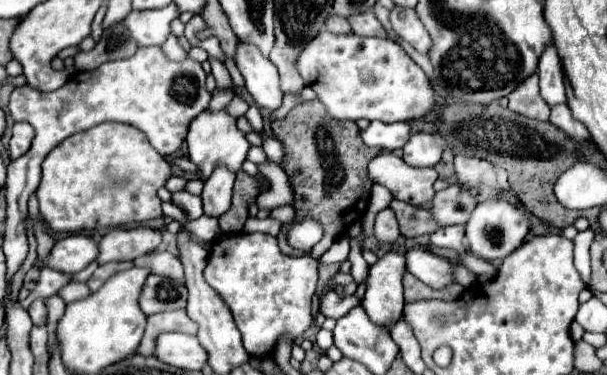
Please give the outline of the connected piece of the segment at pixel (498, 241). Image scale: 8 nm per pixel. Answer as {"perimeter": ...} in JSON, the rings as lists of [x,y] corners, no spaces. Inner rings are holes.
{"perimeter":[[[488,199],[484,203],[478,203],[470,221],[466,223],[466,239],[470,251],[486,261],[504,259],[506,255],[516,251],[522,245],[526,233],[528,233],[528,221],[526,221],[524,207],[512,205],[504,199]]]}

